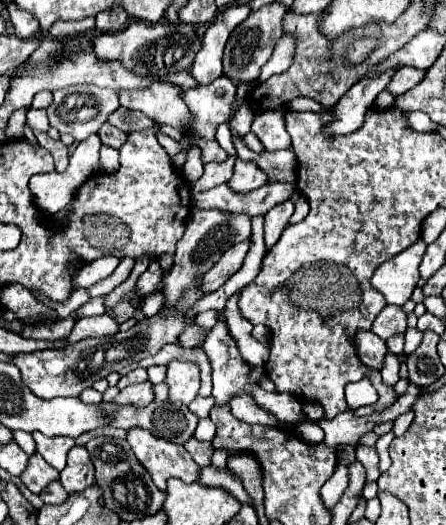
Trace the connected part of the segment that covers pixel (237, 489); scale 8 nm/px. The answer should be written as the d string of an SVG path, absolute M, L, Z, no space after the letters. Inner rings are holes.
M201 467L199 471L201 471L201 475L197 477L197 483L205 485L205 487L221 487L221 489L229 491L233 497L237 497L241 503L251 505L251 499L245 493L241 481L235 479L233 475L229 475L225 471L219 471L219 469L213 469L213 467Z

